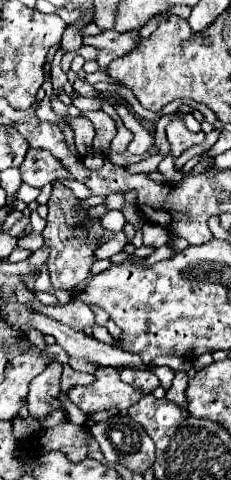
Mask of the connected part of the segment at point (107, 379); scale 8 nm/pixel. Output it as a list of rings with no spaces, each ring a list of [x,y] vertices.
[[[100,368],[94,376],[96,376],[94,384],[72,388],[72,402],[88,416],[92,416],[98,410],[114,408],[114,406],[126,410],[132,404],[136,404],[142,396],[140,390],[120,380],[116,368]]]

